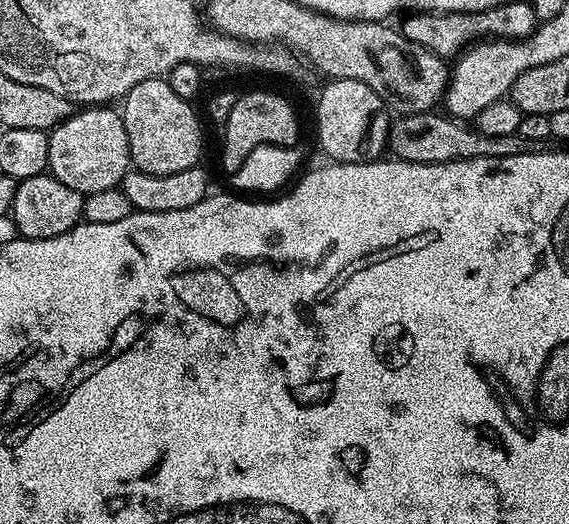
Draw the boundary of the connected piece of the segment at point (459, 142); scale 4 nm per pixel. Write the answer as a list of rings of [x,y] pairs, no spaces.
[[[407,113],[391,123],[388,133],[388,148],[395,159],[412,161],[415,164],[441,164],[452,160],[469,160],[474,157],[517,157],[518,154],[536,153],[542,145],[514,135],[484,135],[475,127],[455,119],[431,113]]]

